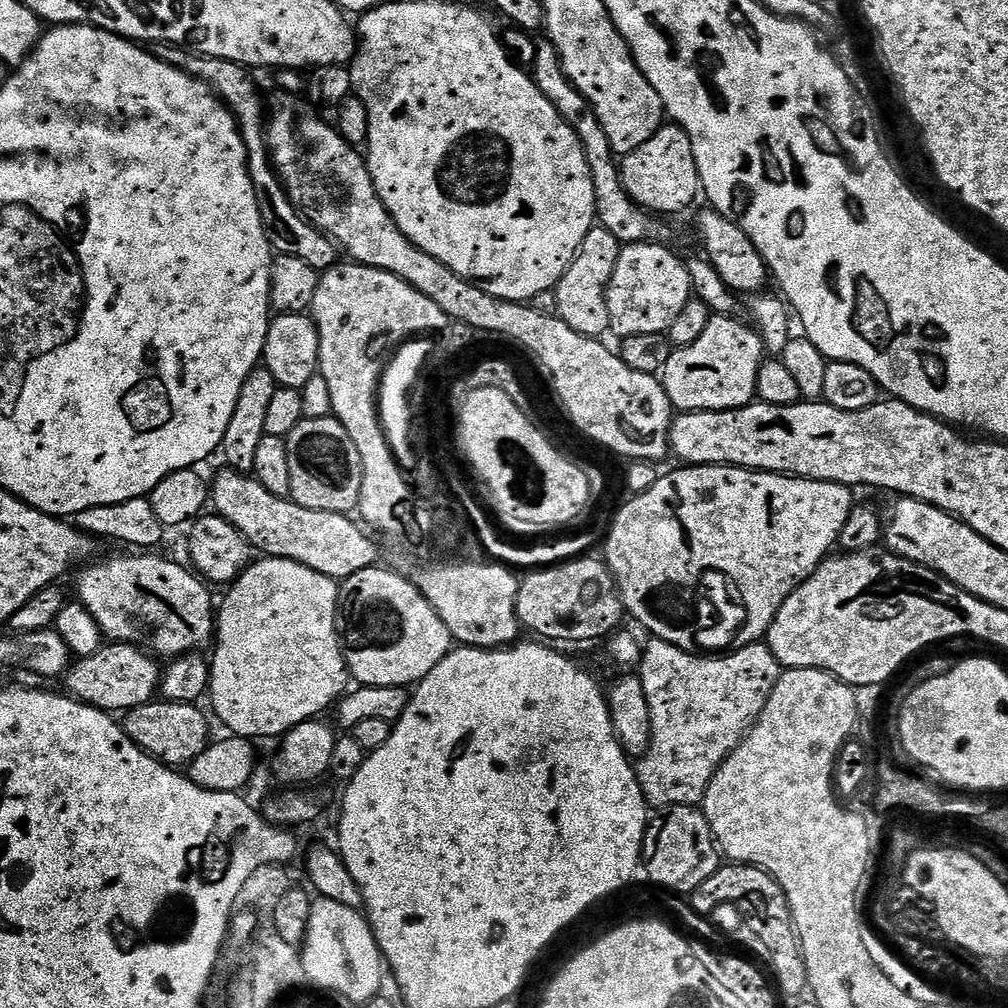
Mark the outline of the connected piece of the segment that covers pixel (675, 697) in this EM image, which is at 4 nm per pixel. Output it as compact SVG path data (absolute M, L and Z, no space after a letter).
M652 638L649 641L649 644L645 643L643 645L640 654L638 675L642 682L642 690L646 694L646 706L650 710L650 730L652 731L652 737L650 738L650 746L646 750L646 754L639 757L638 763L635 765L636 777L640 783L640 789L645 800L648 801L653 809L663 810L665 808L673 808L674 806L682 806L683 804L696 806L703 801L706 790L714 778L714 774L728 761L729 756L739 748L740 743L745 740L749 732L751 732L752 727L758 722L758 718L762 714L762 710L766 706L766 702L778 682L782 669L778 658L774 658L774 654L768 648L767 643L764 642L746 646L746 650L738 650L738 654L702 658L701 656L690 654L686 650L682 650L665 640Z

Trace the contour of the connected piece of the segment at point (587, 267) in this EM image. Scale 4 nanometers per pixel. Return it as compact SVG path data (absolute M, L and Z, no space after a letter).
M593 226L590 234L582 242L574 262L566 270L554 291L556 294L556 312L578 334L583 336L603 337L609 331L610 310L606 310L606 290L610 278L614 274L614 266L618 266L622 245L610 230Z

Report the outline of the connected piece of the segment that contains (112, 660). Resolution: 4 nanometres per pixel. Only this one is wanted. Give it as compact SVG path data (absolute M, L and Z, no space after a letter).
M108 642L92 656L77 659L69 667L66 673L69 688L67 691L81 704L101 708L109 714L127 714L138 706L153 703L162 675L161 665L155 663L159 664L149 653L135 644Z

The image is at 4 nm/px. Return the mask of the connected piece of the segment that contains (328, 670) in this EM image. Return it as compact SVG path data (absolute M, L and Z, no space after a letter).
M258 560L249 563L227 589L228 597L218 608L214 647L210 652L212 708L231 735L247 736L253 742L259 741L259 736L283 737L292 728L315 721L321 715L319 712L326 711L332 703L333 707L345 695L350 684L340 639L340 588L337 581L296 561Z

